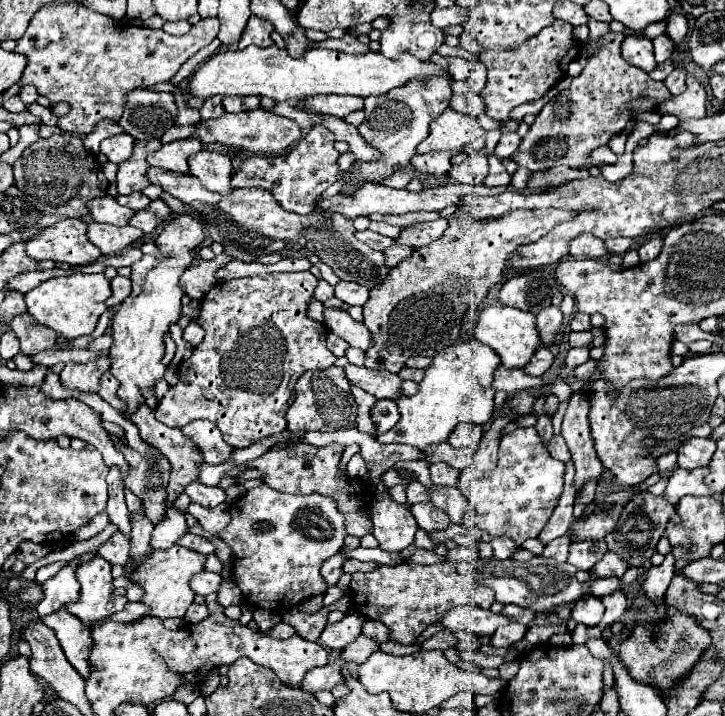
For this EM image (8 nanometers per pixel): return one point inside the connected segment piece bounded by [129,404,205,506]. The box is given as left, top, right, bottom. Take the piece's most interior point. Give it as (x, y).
(185, 457)

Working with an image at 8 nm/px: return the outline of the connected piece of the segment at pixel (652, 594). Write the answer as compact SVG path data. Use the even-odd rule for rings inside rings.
M671 554L665 556L665 562L661 566L651 566L643 580L643 594L653 602L653 606L663 604L663 596L671 584L671 578L675 574L675 558Z

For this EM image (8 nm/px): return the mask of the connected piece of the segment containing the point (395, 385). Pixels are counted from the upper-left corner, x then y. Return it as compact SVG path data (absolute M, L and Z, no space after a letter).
M345 364L345 378L359 386L361 390L373 394L377 400L391 399L395 400L399 396L403 380L397 374L391 374L385 370L372 370L363 368L363 366L353 366Z

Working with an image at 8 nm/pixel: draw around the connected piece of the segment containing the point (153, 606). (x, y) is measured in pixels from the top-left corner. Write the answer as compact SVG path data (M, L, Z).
M173 546L169 550L161 550L161 552L153 552L151 558L147 558L141 568L137 572L133 572L131 582L143 588L143 598L141 602L149 606L149 616L155 616L159 620L165 618L183 618L187 608L193 604L195 592L191 592L189 580L193 574L201 572L205 564L205 556L193 550L187 550L183 546Z

